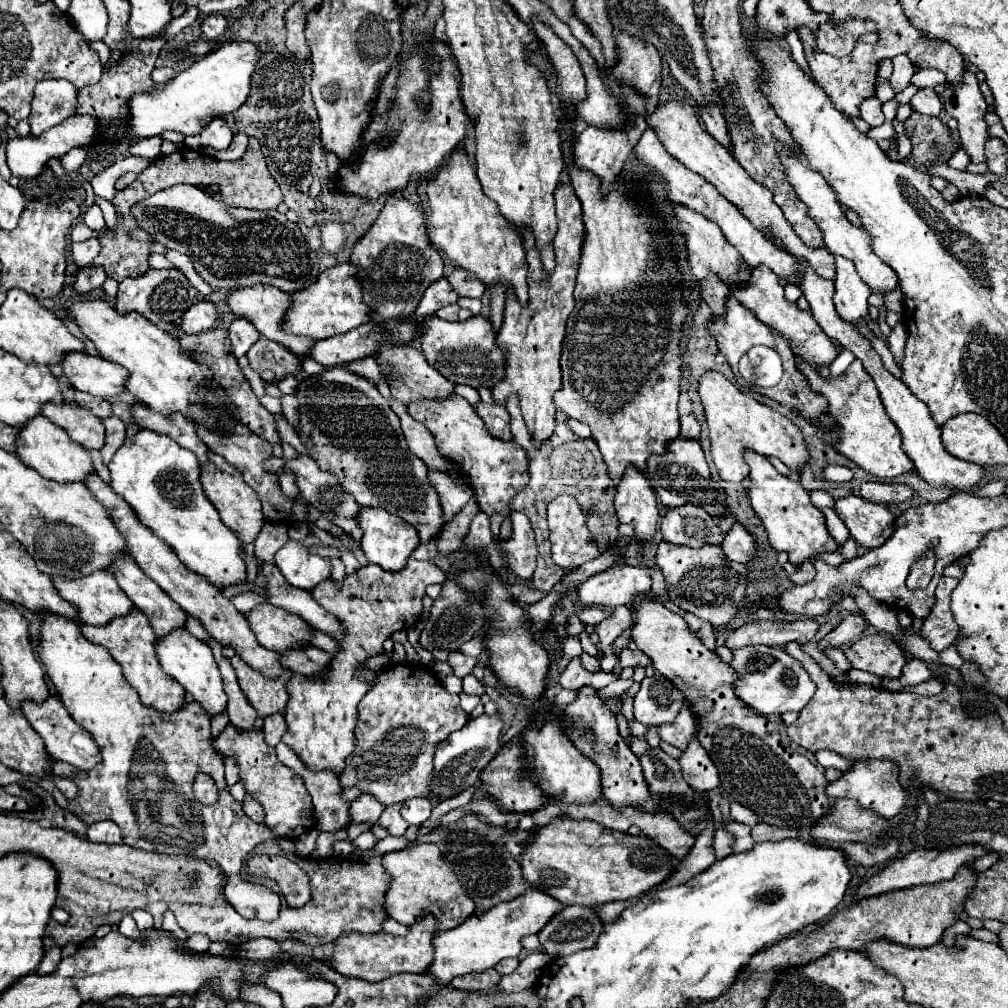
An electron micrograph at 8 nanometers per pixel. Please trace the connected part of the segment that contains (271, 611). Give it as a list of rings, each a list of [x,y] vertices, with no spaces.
[[[270,603],[256,605],[248,619],[258,643],[270,651],[284,653],[310,643],[312,627],[298,615],[292,615]]]

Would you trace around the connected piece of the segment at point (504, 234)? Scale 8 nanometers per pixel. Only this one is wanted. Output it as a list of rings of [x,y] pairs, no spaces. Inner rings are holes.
[[[456,147],[448,163],[440,167],[434,179],[422,179],[418,183],[418,195],[426,215],[426,229],[432,245],[442,251],[454,265],[472,271],[486,287],[502,283],[506,289],[514,289],[518,301],[528,301],[528,263],[522,245],[522,235],[510,221],[506,221],[498,209],[482,191],[476,177],[476,167],[470,161],[464,147]]]

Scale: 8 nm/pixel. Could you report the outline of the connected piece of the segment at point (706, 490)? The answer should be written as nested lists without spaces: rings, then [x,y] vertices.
[[[678,435],[676,439],[666,443],[664,455],[650,455],[644,475],[648,477],[650,487],[656,491],[656,495],[662,499],[666,507],[694,503],[694,505],[700,505],[710,515],[720,515],[728,511],[728,507],[724,505],[726,495],[722,489],[718,489],[718,483],[710,477],[710,469],[708,469],[704,451],[696,439]]]

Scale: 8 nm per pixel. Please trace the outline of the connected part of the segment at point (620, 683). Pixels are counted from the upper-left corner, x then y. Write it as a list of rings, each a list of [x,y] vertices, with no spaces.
[[[632,678],[630,679],[618,679],[615,683],[612,682],[608,686],[602,689],[597,689],[598,696],[600,698],[604,698],[607,695],[621,695],[624,691],[626,691],[628,688],[630,688],[634,684],[634,681],[632,681]]]

